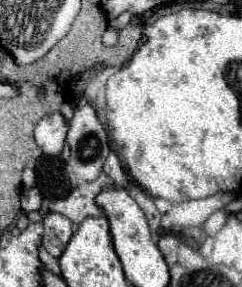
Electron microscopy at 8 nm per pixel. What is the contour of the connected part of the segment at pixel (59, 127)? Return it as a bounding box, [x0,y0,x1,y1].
[34,112,68,156]

